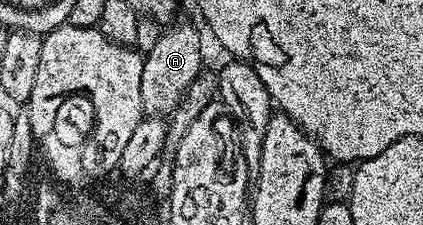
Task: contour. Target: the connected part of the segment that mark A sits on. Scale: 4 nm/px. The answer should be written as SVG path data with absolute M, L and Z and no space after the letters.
M173 22L161 30L154 49L144 56L142 65L142 109L148 117L167 117L180 104L186 89L202 70L200 35L188 23Z

